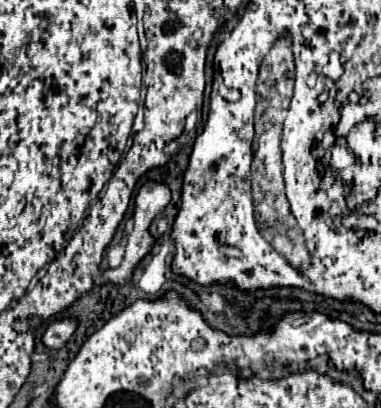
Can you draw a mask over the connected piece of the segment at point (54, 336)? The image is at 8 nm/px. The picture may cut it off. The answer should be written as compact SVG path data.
M75 317L63 319L63 321L53 321L45 329L45 333L41 337L41 343L47 349L61 349L71 339L71 335L77 331L77 327L79 327L79 321Z

